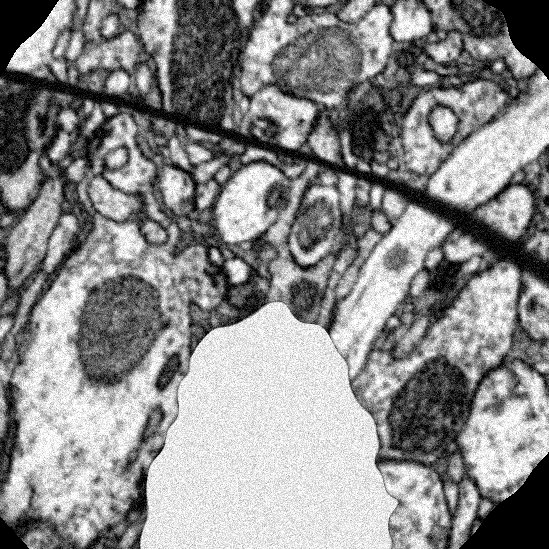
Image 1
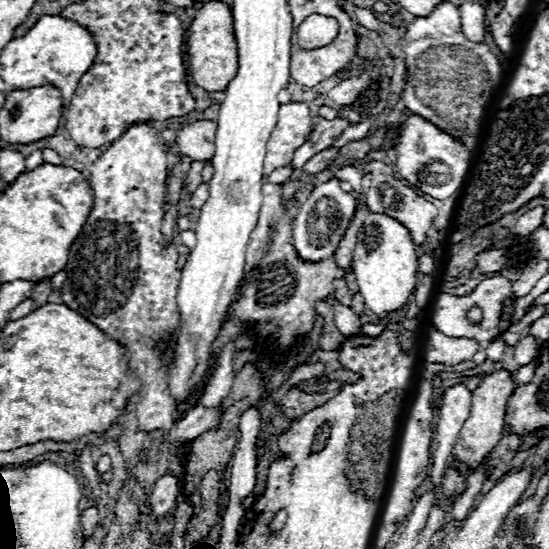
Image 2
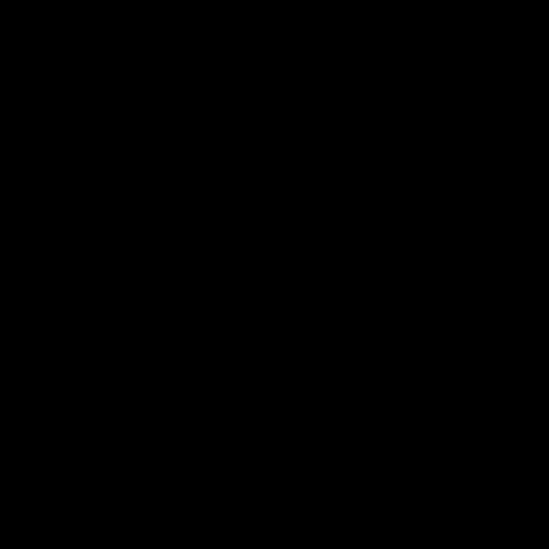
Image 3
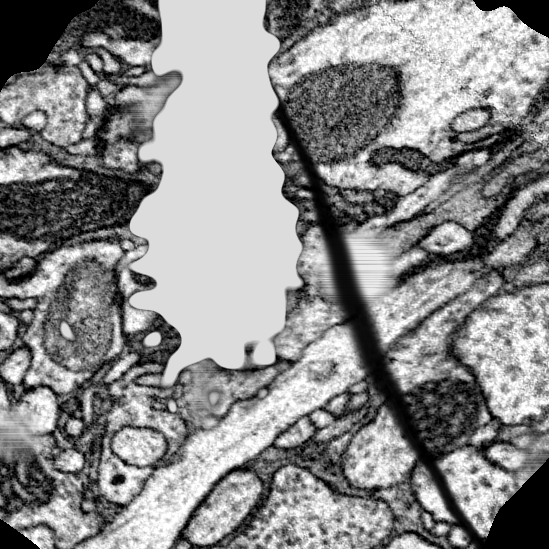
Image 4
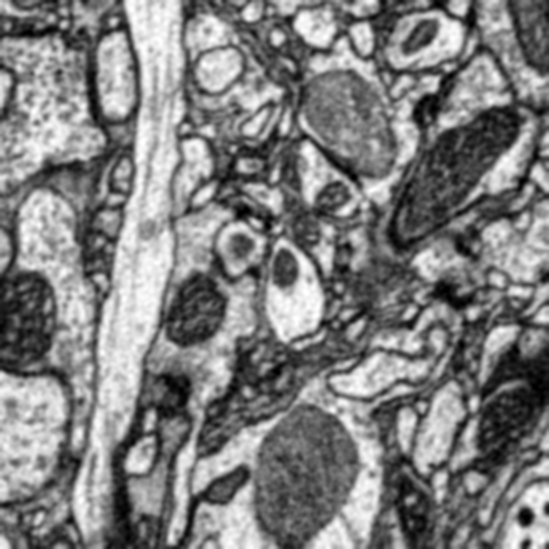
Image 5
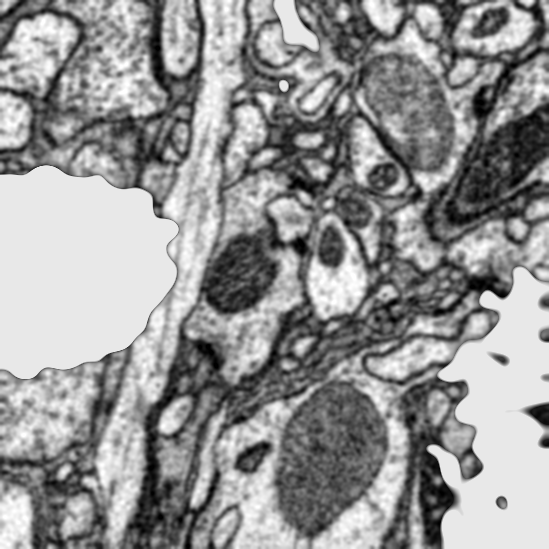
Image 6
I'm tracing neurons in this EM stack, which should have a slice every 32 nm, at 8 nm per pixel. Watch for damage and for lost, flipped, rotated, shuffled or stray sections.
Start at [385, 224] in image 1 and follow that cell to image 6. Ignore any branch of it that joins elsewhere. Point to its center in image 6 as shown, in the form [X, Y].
[268, 156]

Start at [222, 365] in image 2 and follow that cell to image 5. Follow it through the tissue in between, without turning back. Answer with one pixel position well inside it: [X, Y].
[151, 416]

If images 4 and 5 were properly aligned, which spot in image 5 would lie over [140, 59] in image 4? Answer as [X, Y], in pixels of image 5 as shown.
[491, 338]

